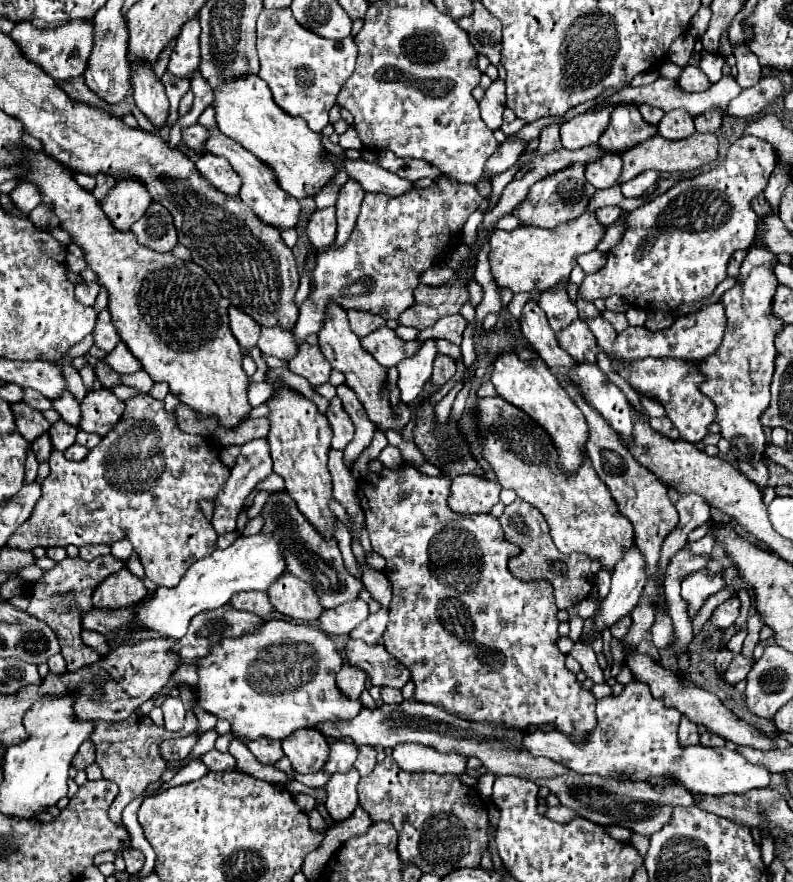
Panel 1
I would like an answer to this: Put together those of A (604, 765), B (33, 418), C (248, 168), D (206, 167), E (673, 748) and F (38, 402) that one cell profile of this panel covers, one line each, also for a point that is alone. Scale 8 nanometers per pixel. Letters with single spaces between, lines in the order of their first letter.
A E
B
C
D
F

